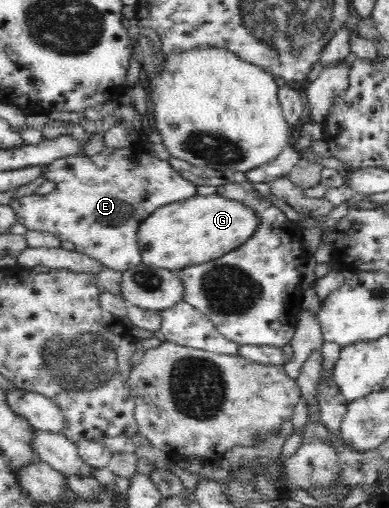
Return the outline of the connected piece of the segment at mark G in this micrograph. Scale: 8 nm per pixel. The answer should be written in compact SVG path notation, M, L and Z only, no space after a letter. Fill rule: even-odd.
M217 193L185 198L153 210L137 226L137 247L145 266L169 270L187 268L223 256L245 242L257 226L249 208Z

